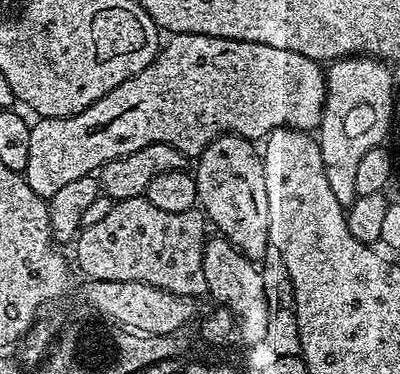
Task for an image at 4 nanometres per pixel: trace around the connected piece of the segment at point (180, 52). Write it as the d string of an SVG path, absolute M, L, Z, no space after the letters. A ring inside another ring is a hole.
M177 32L163 41L160 51L150 66L146 66L146 70L114 86L110 94L98 98L98 102L86 110L73 116L37 119L30 130L30 162L26 162L22 175L34 194L51 198L62 190L62 186L77 178L99 173L106 162L134 154L134 150L142 150L142 146L165 144L174 146L189 158L196 158L221 134L260 142L279 128L296 128L300 132L311 133L319 129L325 91L325 69L315 60L294 54L294 50L278 50L278 46L258 42Z

